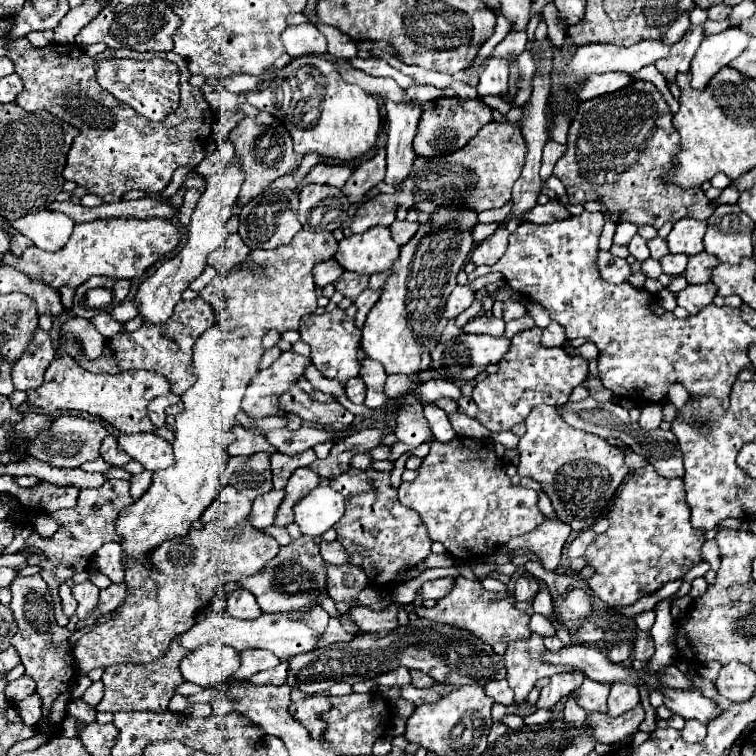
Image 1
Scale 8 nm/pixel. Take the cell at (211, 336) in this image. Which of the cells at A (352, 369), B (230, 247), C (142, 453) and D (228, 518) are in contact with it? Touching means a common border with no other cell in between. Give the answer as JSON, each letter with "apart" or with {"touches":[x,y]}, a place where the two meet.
{"A":{"touches":[302,317]},"B":{"touches":[229,270]},"C":{"touches":[173,460]},"D":{"touches":[210,501]}}

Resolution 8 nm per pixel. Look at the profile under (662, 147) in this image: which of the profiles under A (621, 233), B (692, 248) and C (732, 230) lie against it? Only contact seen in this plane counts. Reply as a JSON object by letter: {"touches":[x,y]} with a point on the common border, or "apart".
{"A":{"touches":[629,222]},"B":{"touches":[691,217]},"C":{"touches":[712,212]}}

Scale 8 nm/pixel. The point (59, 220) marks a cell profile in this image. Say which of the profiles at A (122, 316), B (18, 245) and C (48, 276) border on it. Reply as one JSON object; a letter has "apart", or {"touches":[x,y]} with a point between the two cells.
{"A":"apart","B":{"touches":[21,233]},"C":{"touches":[59,248]}}

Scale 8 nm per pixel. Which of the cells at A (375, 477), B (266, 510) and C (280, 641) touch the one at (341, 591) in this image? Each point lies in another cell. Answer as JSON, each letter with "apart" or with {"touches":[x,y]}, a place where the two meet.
{"A":{"touches":[363,569]},"B":"apart","C":"apart"}

